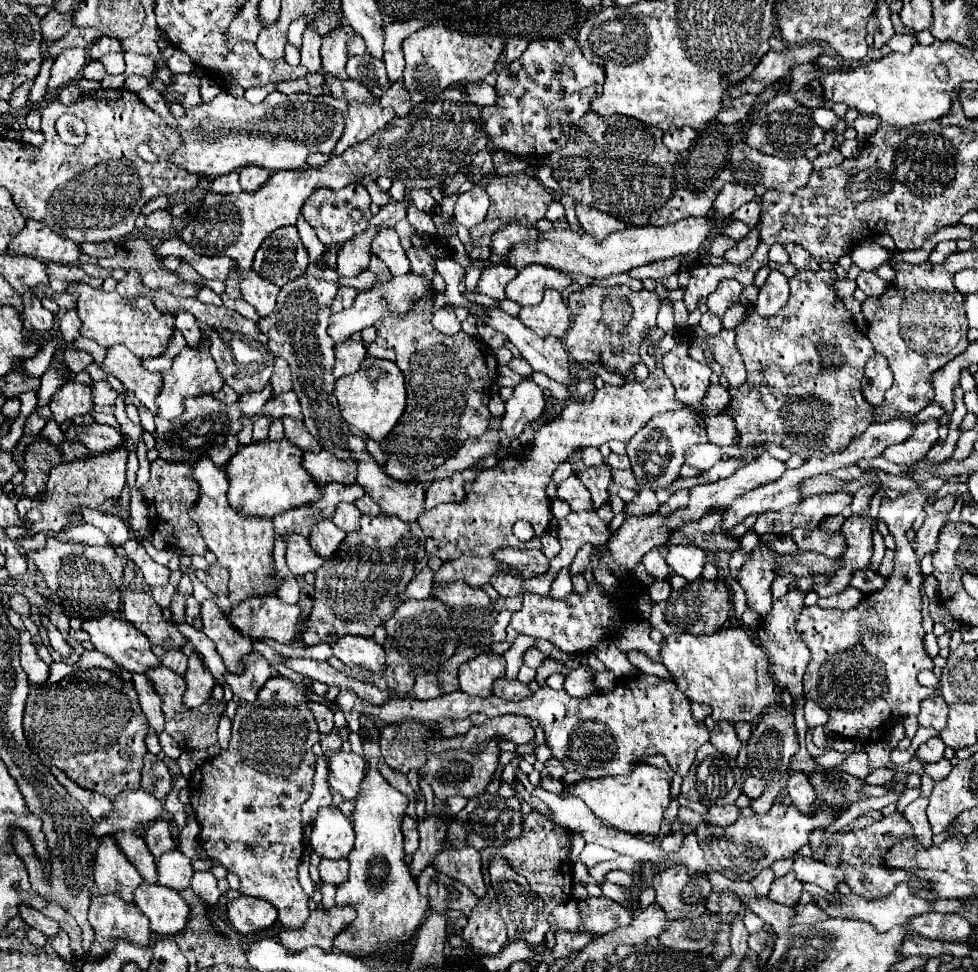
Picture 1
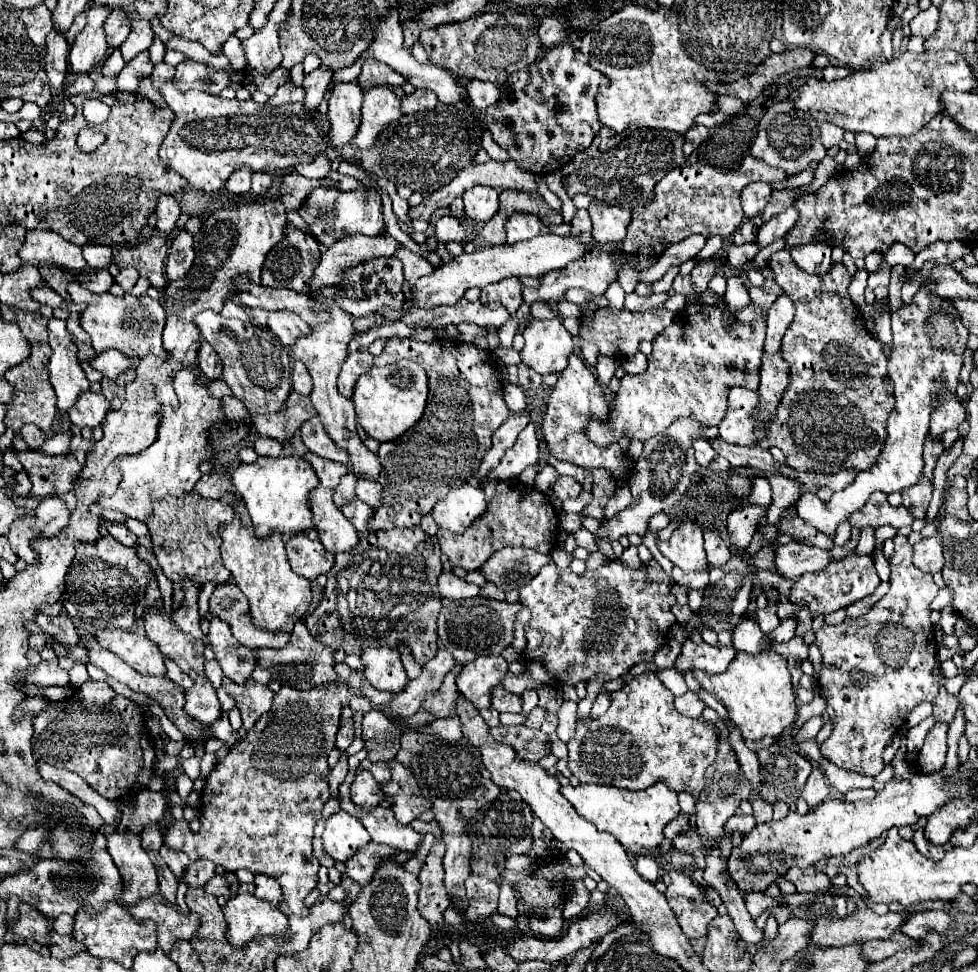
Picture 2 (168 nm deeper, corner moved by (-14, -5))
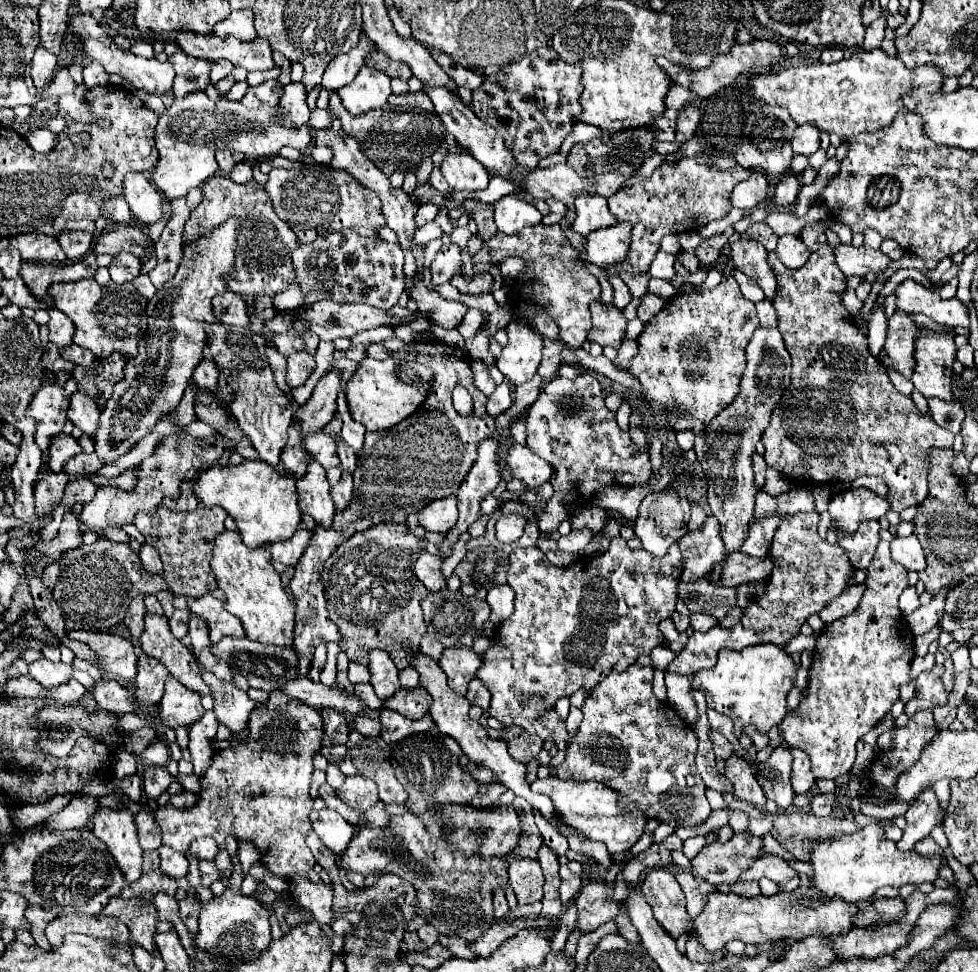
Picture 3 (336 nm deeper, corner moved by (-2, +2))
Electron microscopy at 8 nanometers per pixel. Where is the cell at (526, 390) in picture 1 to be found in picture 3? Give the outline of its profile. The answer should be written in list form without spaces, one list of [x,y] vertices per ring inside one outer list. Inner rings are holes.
[[[496,438],[480,442],[478,458],[476,458],[472,470],[466,474],[464,482],[460,484],[458,492],[456,492],[460,518],[458,518],[456,526],[438,544],[440,558],[448,558],[452,554],[452,548],[458,542],[460,534],[466,532],[468,526],[482,516],[480,514],[482,500],[498,486],[500,468],[496,464],[496,452],[498,452],[498,440]]]

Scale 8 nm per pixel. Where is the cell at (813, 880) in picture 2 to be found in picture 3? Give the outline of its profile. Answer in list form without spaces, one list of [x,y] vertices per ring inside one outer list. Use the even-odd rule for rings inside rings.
[[[760,856],[756,858],[756,862],[742,872],[740,880],[746,882],[746,880],[760,880],[762,876],[774,880],[776,884],[782,884],[782,882],[788,882],[792,878],[798,876],[798,872],[794,872],[786,860],[778,858],[778,856]]]

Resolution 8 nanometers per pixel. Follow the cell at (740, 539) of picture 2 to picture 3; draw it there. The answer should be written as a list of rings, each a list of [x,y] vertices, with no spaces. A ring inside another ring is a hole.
[[[708,516],[698,530],[692,530],[678,540],[678,546],[684,554],[684,582],[696,582],[704,578],[718,562],[724,560],[726,554],[718,532],[720,524],[714,516]]]

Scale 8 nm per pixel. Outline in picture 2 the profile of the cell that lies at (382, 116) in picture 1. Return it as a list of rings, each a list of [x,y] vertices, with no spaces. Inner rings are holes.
[[[372,87],[364,91],[364,103],[362,103],[362,123],[358,127],[358,133],[350,141],[356,149],[370,149],[374,147],[378,135],[396,119],[402,117],[400,99],[386,87]]]

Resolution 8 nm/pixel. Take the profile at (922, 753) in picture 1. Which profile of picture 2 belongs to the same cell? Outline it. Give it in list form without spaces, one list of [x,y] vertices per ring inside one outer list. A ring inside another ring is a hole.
[[[936,723],[926,739],[924,739],[924,747],[918,753],[918,763],[920,763],[920,771],[922,773],[936,773],[944,767],[946,761],[946,737],[948,737],[948,727]]]

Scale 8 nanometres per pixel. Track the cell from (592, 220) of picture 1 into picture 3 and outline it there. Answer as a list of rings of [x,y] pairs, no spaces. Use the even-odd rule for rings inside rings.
[[[580,194],[576,198],[576,220],[572,222],[572,228],[578,234],[588,236],[590,232],[612,226],[614,222],[616,216],[610,214],[608,202],[604,198],[596,194]]]

